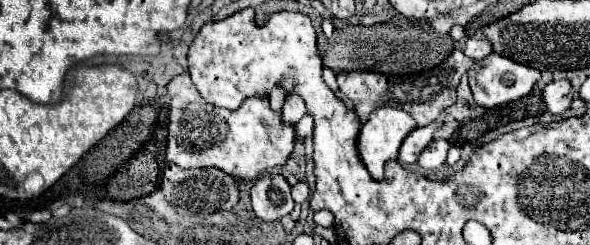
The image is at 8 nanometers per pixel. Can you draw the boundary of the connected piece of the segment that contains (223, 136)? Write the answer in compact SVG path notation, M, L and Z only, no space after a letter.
M189 72L175 76L167 84L171 96L167 160L181 168L221 168L231 176L255 180L261 172L287 162L295 146L295 126L281 120L281 110L273 110L269 96L251 96L237 110L209 104L195 88Z

